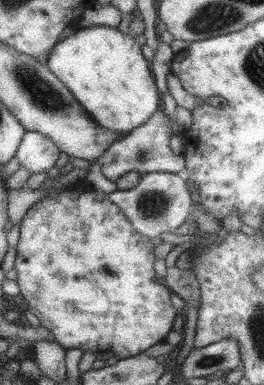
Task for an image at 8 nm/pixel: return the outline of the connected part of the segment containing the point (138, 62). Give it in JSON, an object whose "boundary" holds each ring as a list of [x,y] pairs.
{"boundary":[[[115,27],[79,28],[71,33],[67,39],[61,39],[48,51],[48,68],[67,86],[71,95],[83,105],[85,111],[101,127],[118,131],[121,136],[127,135],[132,129],[143,125],[163,105],[160,91],[158,90],[151,63],[143,56],[137,41],[131,33],[125,34]]]}

